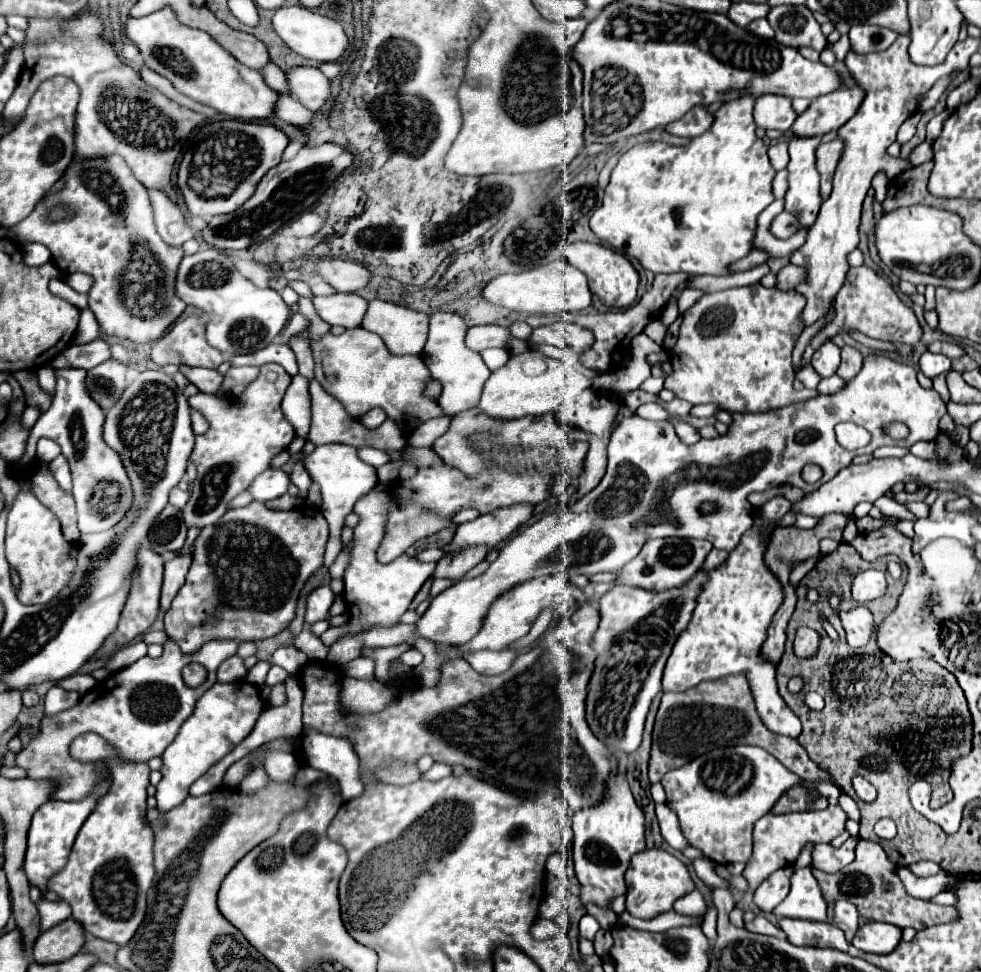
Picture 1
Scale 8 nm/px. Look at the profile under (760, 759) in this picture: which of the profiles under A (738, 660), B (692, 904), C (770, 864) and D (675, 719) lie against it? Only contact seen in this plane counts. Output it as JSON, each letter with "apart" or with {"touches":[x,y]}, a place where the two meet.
{"A":"apart","B":"apart","C":{"touches":[752,835]},"D":{"touches":[743,744]}}

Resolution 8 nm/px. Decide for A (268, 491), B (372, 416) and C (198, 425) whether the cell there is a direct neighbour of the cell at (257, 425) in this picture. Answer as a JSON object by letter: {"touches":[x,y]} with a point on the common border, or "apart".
{"A":{"touches":[256,476]},"B":"apart","C":{"touches":[205,418]}}

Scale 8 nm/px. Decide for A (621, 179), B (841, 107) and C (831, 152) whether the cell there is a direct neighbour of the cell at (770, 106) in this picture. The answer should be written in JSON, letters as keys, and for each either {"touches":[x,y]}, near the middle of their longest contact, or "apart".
{"A":{"touches":[752,113]},"B":{"touches":[793,123]},"C":"apart"}

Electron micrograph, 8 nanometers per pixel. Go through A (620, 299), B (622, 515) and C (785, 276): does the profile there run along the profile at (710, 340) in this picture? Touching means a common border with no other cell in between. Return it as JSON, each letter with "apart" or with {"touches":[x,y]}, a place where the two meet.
{"A":"apart","B":{"touches":[762,411]},"C":{"touches":[783,290]}}

